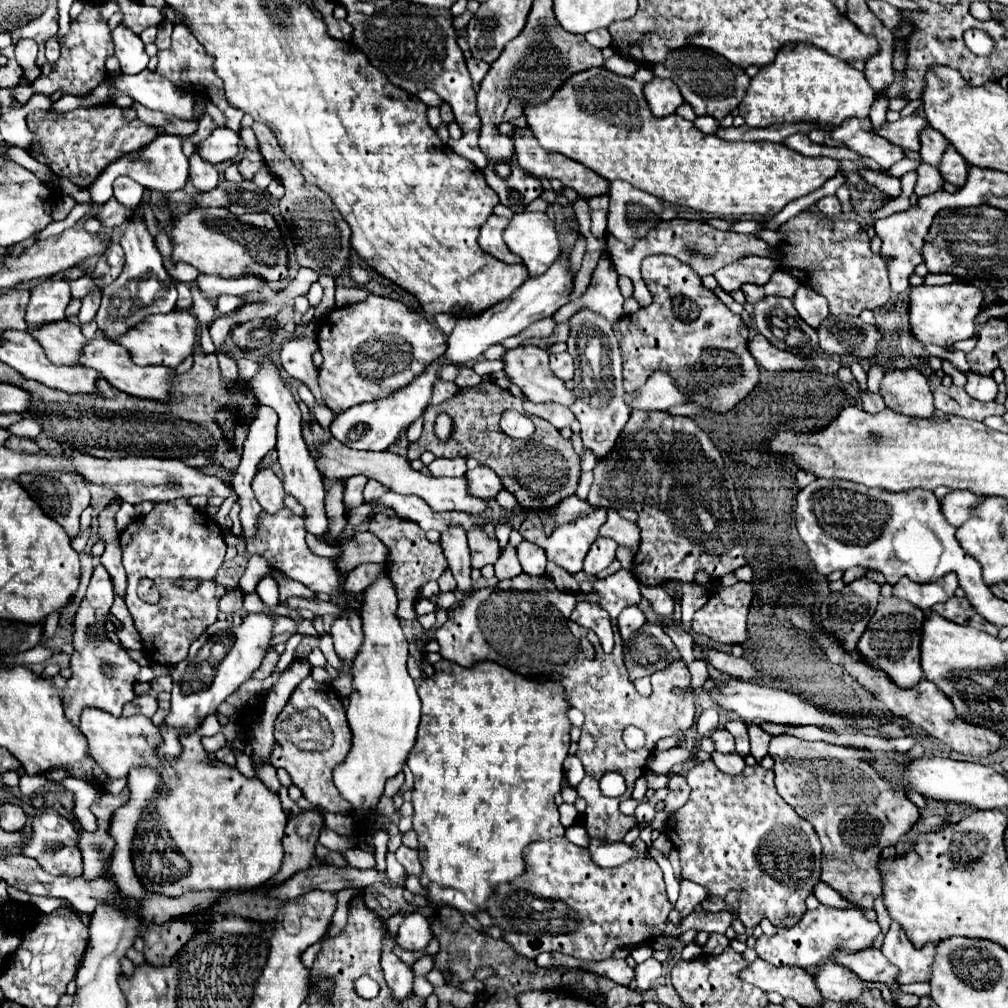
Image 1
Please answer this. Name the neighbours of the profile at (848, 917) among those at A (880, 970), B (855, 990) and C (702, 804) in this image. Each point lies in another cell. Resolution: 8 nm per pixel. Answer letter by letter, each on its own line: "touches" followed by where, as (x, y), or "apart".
A: touches (847, 953)
B: touches (822, 966)
C: touches (795, 923)

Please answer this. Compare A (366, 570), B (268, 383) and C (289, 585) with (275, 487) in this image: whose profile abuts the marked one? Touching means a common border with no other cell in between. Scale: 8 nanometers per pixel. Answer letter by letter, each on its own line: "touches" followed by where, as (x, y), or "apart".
A: touches (274, 512)
B: touches (283, 487)
C: apart

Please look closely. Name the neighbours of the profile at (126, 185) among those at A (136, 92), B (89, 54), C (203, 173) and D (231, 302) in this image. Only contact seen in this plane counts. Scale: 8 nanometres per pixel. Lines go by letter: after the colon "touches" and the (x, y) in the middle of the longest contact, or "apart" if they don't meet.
A: apart
B: apart
C: apart
D: apart

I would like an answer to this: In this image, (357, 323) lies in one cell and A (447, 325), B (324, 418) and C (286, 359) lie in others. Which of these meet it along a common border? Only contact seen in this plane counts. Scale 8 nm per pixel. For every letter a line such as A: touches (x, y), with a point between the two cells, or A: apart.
A: touches (440, 329)
B: touches (330, 409)
C: touches (320, 388)

